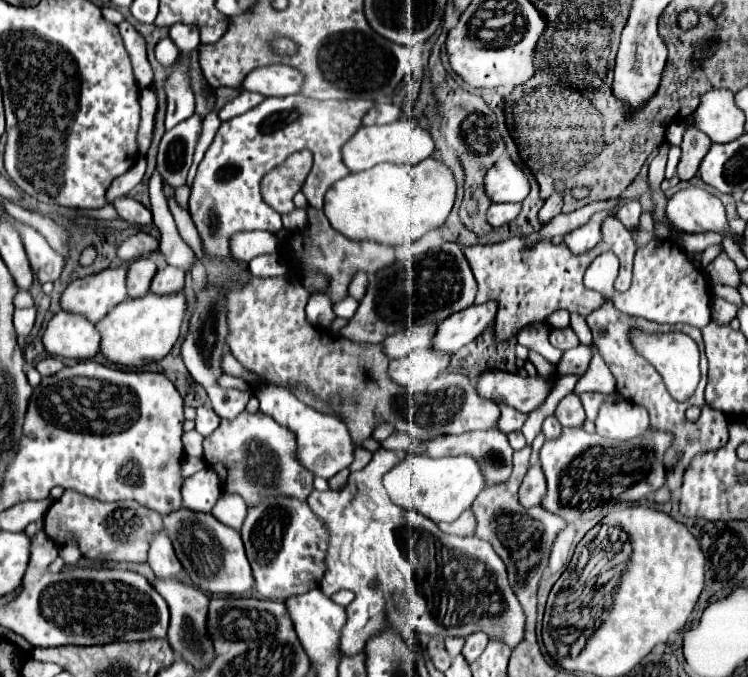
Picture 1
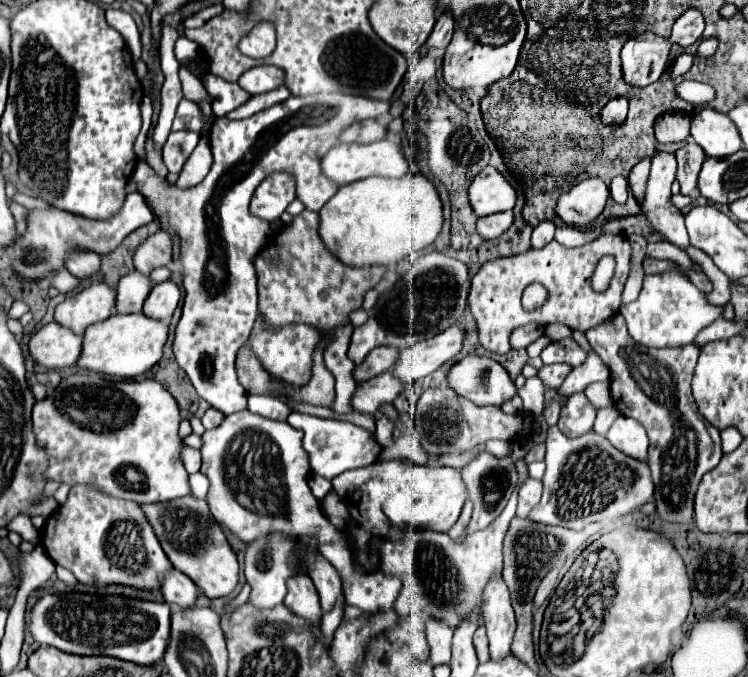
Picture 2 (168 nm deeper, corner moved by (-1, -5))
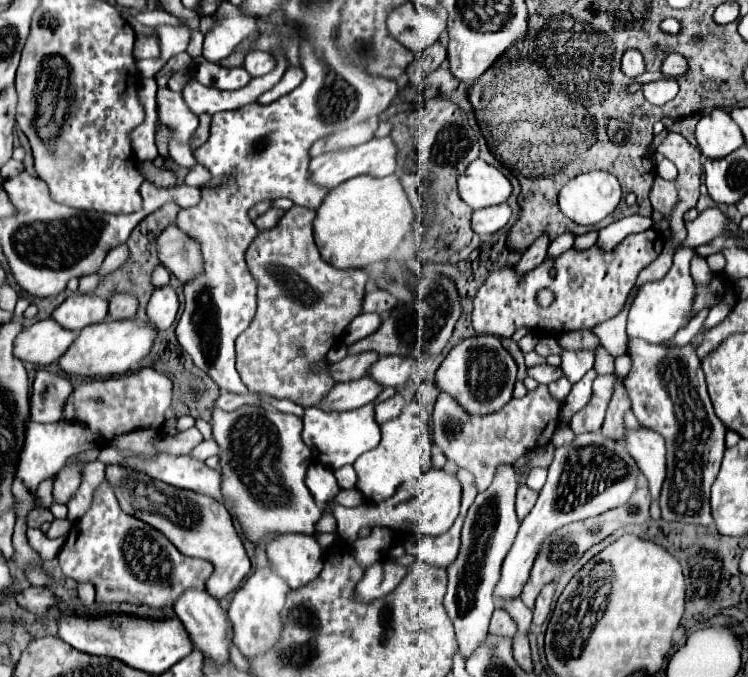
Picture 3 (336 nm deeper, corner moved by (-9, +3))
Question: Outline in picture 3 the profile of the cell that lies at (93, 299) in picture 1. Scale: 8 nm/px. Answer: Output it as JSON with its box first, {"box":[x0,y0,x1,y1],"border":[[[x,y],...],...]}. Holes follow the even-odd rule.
{"box":[53,294,109,332],"border":[[[71,294],[59,308],[55,308],[53,318],[61,322],[63,328],[79,332],[89,324],[107,320],[109,300],[97,294]]]}

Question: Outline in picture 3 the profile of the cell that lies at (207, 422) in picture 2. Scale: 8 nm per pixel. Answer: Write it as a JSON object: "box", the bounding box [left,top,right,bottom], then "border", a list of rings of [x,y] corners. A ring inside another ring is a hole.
{"box":[215,392,261,412],"border":[[[223,392],[223,394],[217,398],[215,408],[221,408],[221,410],[229,412],[229,410],[237,410],[237,408],[239,408],[239,406],[243,406],[243,404],[255,404],[255,406],[259,406],[259,404],[261,404],[261,400],[259,400],[259,396],[257,396],[257,394],[237,396],[237,394]]]}

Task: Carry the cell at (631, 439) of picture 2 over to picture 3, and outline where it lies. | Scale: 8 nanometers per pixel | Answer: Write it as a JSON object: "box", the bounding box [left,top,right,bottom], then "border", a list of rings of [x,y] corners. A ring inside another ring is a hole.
{"box":[623,426,665,500],"border":[[[645,426],[637,430],[627,430],[623,438],[629,454],[637,460],[639,470],[649,482],[653,500],[659,498],[661,484],[665,480],[665,440],[659,432],[647,430]]]}

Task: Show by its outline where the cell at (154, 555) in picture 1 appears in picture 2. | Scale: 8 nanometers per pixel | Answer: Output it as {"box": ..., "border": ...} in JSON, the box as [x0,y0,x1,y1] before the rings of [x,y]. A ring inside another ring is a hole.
{"box":[161,570,199,610],"border":[[[173,570],[167,578],[165,584],[161,588],[163,600],[175,610],[187,610],[195,606],[195,600],[199,596],[197,586],[193,584],[193,580],[185,574],[181,574],[179,570]]]}

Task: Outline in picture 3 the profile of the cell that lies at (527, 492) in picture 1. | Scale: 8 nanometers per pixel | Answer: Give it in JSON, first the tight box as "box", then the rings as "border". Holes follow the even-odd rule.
{"box":[517,486,539,520],"border":[[[529,486],[517,488],[517,516],[519,516],[519,520],[523,520],[529,514],[533,504],[537,502],[537,496],[539,496],[539,492]]]}

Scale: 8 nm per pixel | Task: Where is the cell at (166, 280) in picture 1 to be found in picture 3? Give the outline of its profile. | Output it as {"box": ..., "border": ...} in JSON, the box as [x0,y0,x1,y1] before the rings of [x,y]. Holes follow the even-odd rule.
{"box":[147,284,179,330],"border":[[[169,284],[165,288],[153,290],[151,300],[147,304],[147,316],[157,330],[167,330],[175,322],[177,310],[179,310],[179,298]]]}

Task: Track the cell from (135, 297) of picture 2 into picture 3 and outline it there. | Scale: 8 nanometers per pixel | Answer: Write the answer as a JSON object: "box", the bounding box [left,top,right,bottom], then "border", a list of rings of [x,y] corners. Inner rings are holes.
{"box":[109,292,139,320],"border":[[[119,292],[111,298],[109,302],[109,316],[113,320],[121,320],[121,318],[133,318],[137,314],[139,308],[139,300],[135,294],[129,292]]]}

